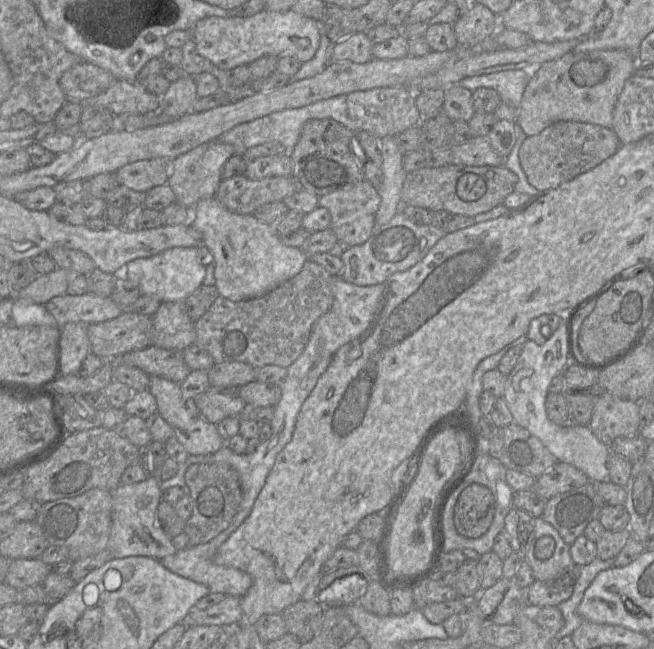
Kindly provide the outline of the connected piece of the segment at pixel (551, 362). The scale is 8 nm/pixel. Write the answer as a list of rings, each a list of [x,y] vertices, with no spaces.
[[[563,319],[544,344],[538,345],[528,340],[523,345],[516,366],[507,376],[503,398],[513,415],[514,422],[539,438],[558,462],[573,465],[586,474],[593,483],[609,481],[607,468],[607,460],[611,454],[609,446],[598,439],[588,425],[560,426],[549,420],[546,413],[548,387],[553,377],[563,372],[568,365],[567,354],[567,323]]]

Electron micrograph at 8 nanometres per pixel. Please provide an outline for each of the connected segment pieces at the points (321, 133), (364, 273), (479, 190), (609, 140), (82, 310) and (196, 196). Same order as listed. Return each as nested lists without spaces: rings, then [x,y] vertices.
[[[331,118],[310,119],[290,152],[293,177],[301,188],[321,197],[336,190],[349,189],[363,181],[364,152],[355,132]]]
[[[398,211],[395,216],[384,226],[378,226],[376,227],[376,219],[375,219],[375,227],[372,232],[372,235],[370,238],[363,244],[361,245],[356,245],[356,246],[351,246],[351,247],[346,247],[344,253],[340,257],[343,264],[343,272],[340,276],[342,280],[345,282],[357,285],[357,286],[371,286],[371,285],[376,285],[376,284],[384,284],[386,280],[393,275],[396,272],[403,272],[405,270],[410,269],[414,265],[416,265],[418,262],[420,262],[430,251],[430,249],[437,243],[439,239],[441,239],[446,233],[442,231],[441,229],[433,226],[433,225],[417,225],[414,222],[412,222],[407,216],[405,216],[401,211]]]
[[[447,164],[441,167],[423,167],[408,172],[403,184],[402,205],[425,208],[429,211],[446,211],[475,217],[503,205],[506,197],[514,192],[518,177],[504,165],[466,166]]]
[[[558,121],[523,141],[519,149],[519,161],[529,184],[538,191],[545,191],[591,170],[613,155],[620,144],[612,128],[584,122]]]
[[[65,293],[50,299],[45,308],[54,317],[55,325],[59,328],[69,322],[89,324],[110,320],[124,311],[111,297],[100,297],[91,293]]]
[[[220,139],[201,144],[171,161],[170,176],[166,184],[175,194],[176,201],[188,209],[203,199],[215,197],[221,182],[222,168],[226,161],[235,154],[231,144]]]

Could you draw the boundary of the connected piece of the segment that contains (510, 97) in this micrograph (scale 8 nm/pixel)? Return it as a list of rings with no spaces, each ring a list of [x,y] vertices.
[[[512,69],[466,77],[458,85],[474,91],[478,88],[494,89],[503,103],[519,108],[531,70]]]

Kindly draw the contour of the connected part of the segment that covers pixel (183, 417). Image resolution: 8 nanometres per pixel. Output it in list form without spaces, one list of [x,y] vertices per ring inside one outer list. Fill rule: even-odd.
[[[150,376],[149,390],[156,399],[157,411],[172,427],[174,436],[189,455],[211,455],[224,446],[226,442],[220,436],[217,425],[204,419],[195,400],[183,395],[180,384],[164,377]]]

